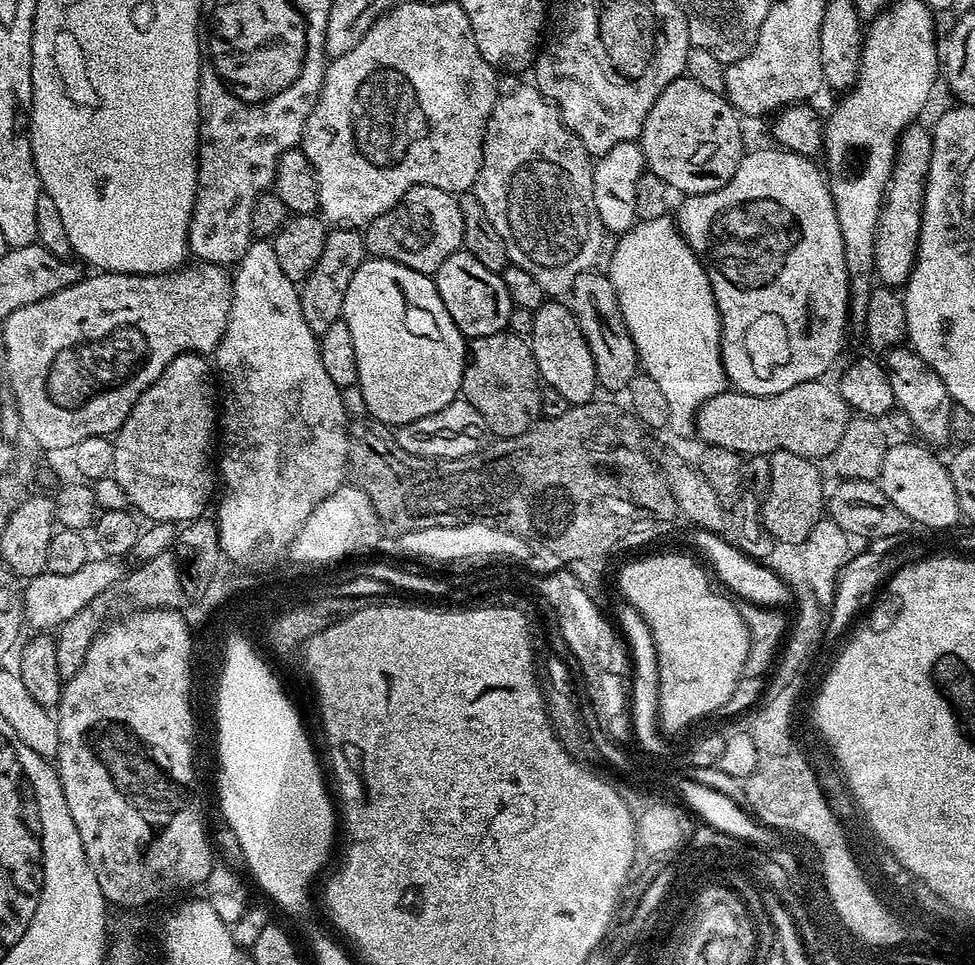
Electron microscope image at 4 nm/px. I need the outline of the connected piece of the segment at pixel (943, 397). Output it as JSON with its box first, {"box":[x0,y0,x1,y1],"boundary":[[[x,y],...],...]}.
{"box":[882,346,954,446],"boundary":[[[908,346],[887,349],[883,353],[882,363],[886,370],[886,378],[890,378],[890,386],[894,389],[896,408],[911,419],[915,435],[928,446],[951,441],[951,416],[954,405],[952,395],[948,393],[942,378],[938,378],[938,374],[934,374],[934,370],[930,370],[930,366],[922,362],[920,355]]]}

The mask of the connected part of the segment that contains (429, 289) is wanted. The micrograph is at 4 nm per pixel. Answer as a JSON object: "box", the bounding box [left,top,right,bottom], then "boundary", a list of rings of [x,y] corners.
{"box":[342,259,466,426],"boundary":[[[365,259],[358,270],[354,270],[354,278],[350,278],[342,319],[350,326],[350,335],[354,337],[358,385],[366,400],[367,415],[373,421],[384,426],[409,424],[442,410],[461,395],[466,338],[458,326],[454,326],[454,318],[446,314],[446,306],[442,306],[442,298],[438,298],[435,279],[429,273],[410,270],[393,260]]]}

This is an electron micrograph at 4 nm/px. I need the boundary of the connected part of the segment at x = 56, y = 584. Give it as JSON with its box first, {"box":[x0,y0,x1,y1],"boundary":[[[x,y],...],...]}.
{"box":[22,556,130,630],"boundary":[[[97,556],[90,558],[82,566],[82,570],[74,570],[74,574],[54,574],[46,571],[40,576],[33,576],[22,588],[22,620],[32,630],[57,630],[70,618],[73,618],[88,602],[98,598],[98,594],[111,591],[128,575],[130,568],[127,561],[120,556]]]}

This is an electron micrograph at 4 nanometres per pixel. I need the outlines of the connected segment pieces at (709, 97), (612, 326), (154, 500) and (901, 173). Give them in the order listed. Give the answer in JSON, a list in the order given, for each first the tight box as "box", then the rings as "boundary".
[{"box":[638,74,746,197],"boundary":[[[687,74],[680,76],[658,94],[658,102],[650,106],[640,131],[638,143],[644,151],[647,171],[658,174],[662,182],[685,197],[710,194],[726,186],[746,154],[740,123],[741,117],[727,96],[705,90]]]},{"box":[570,270,640,393],"boundary":[[[595,270],[578,274],[572,283],[570,307],[586,338],[586,346],[590,346],[597,385],[603,391],[605,388],[608,392],[623,393],[638,374],[640,356],[636,353],[634,338],[630,338],[630,330],[626,330],[626,318],[622,318],[622,306],[618,306],[618,294],[611,278]]]},{"box":[110,352,218,524],"boundary":[[[195,352],[174,358],[174,362],[170,362],[170,366],[166,366],[166,370],[162,370],[156,381],[141,394],[126,422],[115,433],[110,476],[125,492],[127,503],[145,521],[161,524],[191,522],[201,519],[205,515],[204,507],[213,503],[218,488],[214,452],[212,456],[212,431],[218,428],[218,388],[214,383],[213,365],[204,360],[207,359]]]},{"box":[874,122,932,286],"boundary":[[[917,122],[911,124],[908,129],[900,136],[900,141],[896,147],[896,161],[892,167],[892,177],[888,183],[886,199],[880,209],[880,221],[876,227],[876,241],[874,242],[874,262],[876,263],[876,275],[879,283],[884,286],[903,286],[908,282],[908,276],[912,273],[912,267],[916,261],[916,247],[918,246],[918,238],[920,237],[920,223],[922,222],[922,206],[924,205],[924,187],[926,186],[926,178],[930,170],[930,154],[932,153],[932,134],[927,127],[923,128],[923,123]]]}]

